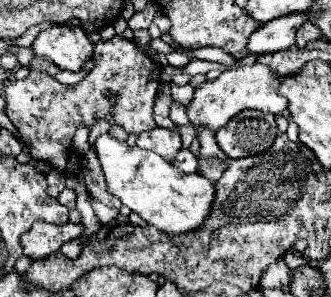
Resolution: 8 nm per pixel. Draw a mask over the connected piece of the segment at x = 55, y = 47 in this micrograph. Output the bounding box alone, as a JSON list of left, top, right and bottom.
[32,26,94,72]

